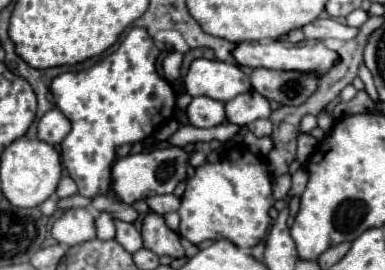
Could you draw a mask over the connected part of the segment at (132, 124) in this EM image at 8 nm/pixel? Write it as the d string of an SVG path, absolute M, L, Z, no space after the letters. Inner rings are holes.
M131 28L115 52L83 72L63 72L51 82L55 106L71 120L73 128L61 142L61 158L79 194L101 196L109 190L109 168L119 144L141 142L151 136L163 118L175 110L175 90L159 76L155 62L159 48L145 28Z

